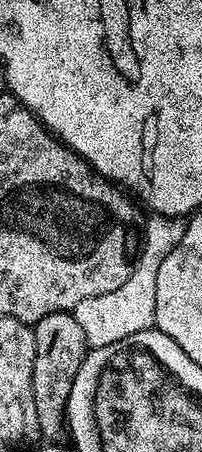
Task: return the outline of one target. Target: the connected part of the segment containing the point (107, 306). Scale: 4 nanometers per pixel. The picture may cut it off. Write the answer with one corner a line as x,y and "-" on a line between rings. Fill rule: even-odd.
175,216
148,217
150,220
143,224
143,239
139,251
132,261
129,277
119,290
111,290
107,294
99,294
95,298
83,298
71,311
75,322
79,322
83,330
83,338
89,348
111,346
111,342
119,342
119,338
127,338
144,328
154,327
155,318
155,278
159,274
159,266
185,233
186,221

